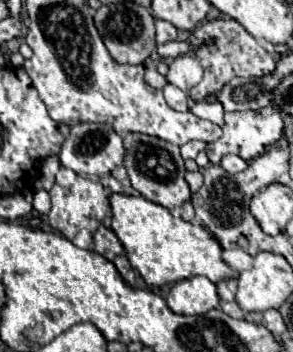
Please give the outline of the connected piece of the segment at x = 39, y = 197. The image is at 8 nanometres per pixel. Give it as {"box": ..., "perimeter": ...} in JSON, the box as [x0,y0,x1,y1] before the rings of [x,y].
{"box":[34,190,50,216],"perimeter":[[[46,190],[34,192],[34,208],[36,208],[42,216],[48,214],[48,210],[50,210],[50,194],[48,194]]]}

